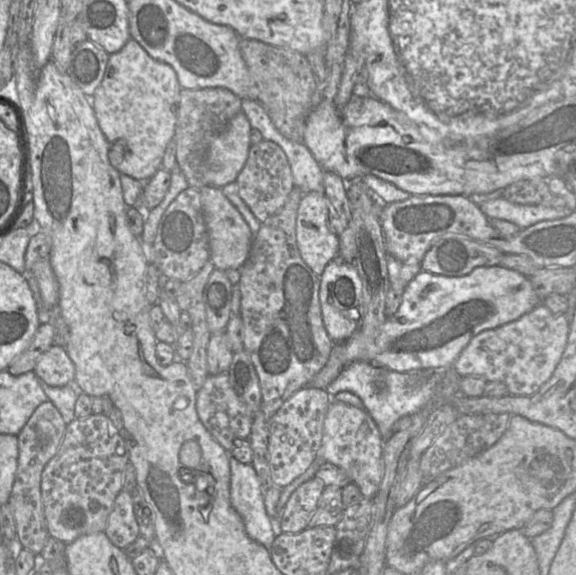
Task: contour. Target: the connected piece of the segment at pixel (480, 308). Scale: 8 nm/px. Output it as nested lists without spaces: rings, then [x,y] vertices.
[[[501,265],[477,267],[469,274],[459,277],[436,275],[422,270],[407,284],[398,310],[386,317],[376,334],[365,336],[358,329],[345,341],[334,342],[326,364],[310,385],[326,389],[354,361],[367,361],[397,372],[448,369],[474,336],[512,322],[541,303],[529,277]]]

